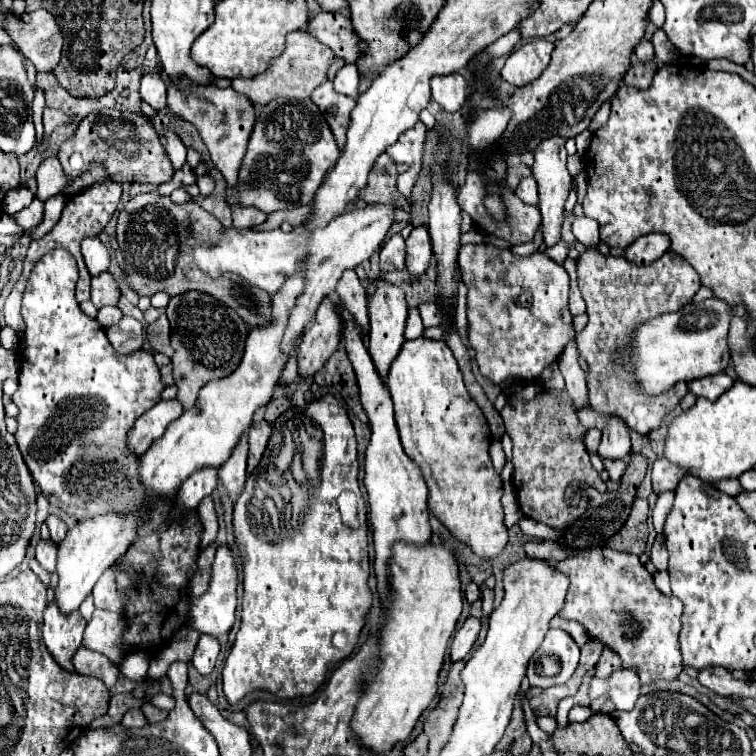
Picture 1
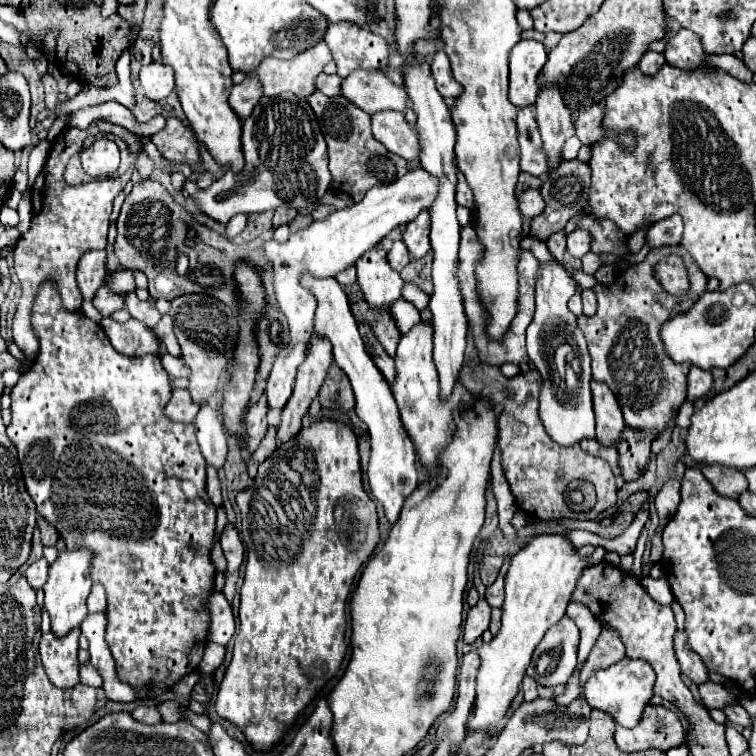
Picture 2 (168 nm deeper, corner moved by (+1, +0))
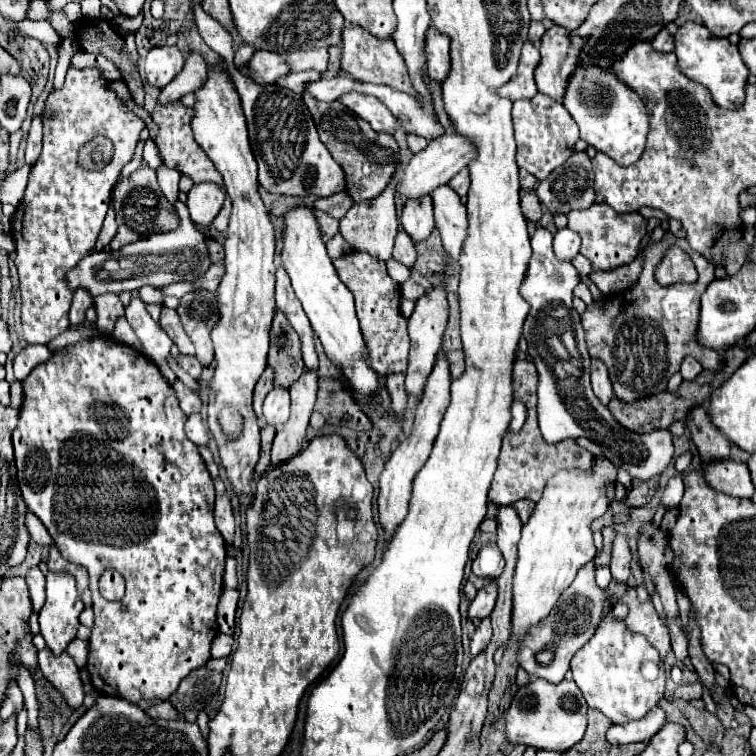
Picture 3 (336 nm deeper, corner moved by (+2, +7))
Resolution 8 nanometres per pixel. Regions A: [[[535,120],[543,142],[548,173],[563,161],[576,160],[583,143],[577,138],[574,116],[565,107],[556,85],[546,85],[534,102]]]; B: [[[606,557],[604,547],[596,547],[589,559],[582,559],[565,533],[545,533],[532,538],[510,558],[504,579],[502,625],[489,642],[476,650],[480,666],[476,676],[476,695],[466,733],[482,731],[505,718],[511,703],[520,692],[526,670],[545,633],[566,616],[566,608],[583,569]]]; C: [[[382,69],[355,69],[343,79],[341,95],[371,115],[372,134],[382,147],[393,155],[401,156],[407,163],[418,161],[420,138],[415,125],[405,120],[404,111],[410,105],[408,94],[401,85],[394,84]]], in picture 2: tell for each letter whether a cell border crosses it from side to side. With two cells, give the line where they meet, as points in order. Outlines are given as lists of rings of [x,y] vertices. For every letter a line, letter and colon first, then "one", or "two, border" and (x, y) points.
A: two, border (575, 134), (571, 135), (562, 145), (560, 153), (564, 160)
B: one
C: two, border (403, 113), (398, 110), (384, 109), (375, 111), (371, 115)

